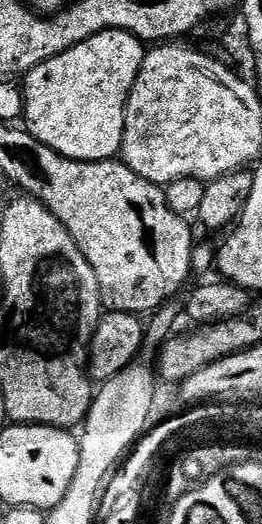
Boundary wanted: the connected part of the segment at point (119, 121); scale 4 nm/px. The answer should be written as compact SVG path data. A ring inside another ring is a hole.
M104 30L23 75L23 125L29 134L73 162L107 162L120 154L126 104L144 63L145 43L121 30Z

